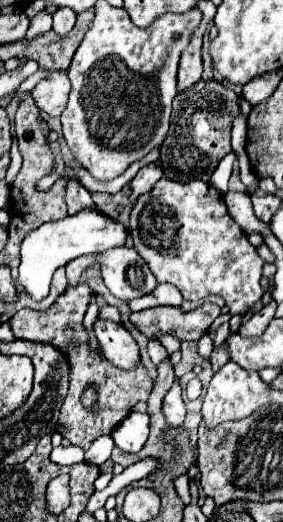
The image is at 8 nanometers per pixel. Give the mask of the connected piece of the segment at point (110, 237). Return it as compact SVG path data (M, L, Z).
M82 210L76 216L68 216L68 218L62 218L62 220L56 220L56 222L46 222L40 228L28 232L28 236L20 244L20 278L18 278L18 282L20 282L20 286L24 288L26 294L30 294L34 300L42 300L48 294L52 274L60 266L66 266L70 260L74 260L78 256L98 254L98 252L104 252L104 250L114 248L114 246L124 246L126 238L128 238L126 228L120 222L114 222L108 216L100 214L98 210Z

